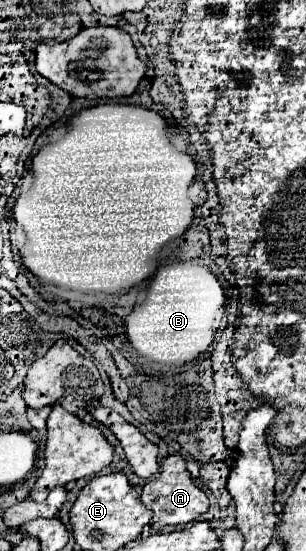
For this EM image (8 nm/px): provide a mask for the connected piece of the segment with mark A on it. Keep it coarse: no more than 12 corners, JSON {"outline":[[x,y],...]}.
{"outline":[[180,454],[144,484],[150,526],[188,524],[210,506]]}

